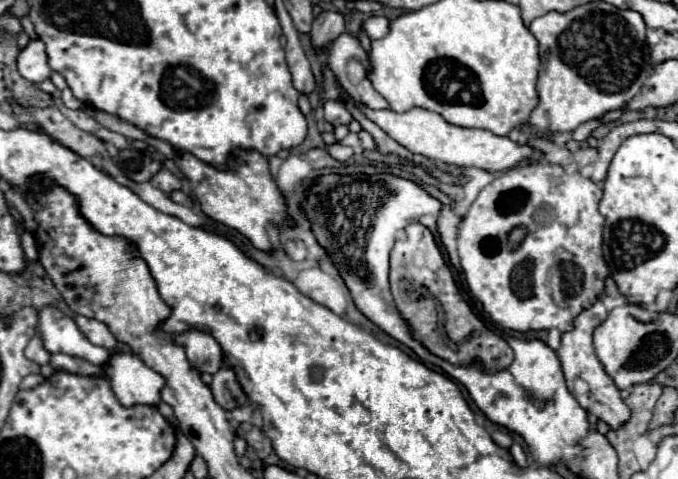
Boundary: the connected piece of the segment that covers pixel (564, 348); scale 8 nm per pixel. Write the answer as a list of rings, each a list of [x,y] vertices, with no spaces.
[[[598,300],[594,306],[590,306],[588,310],[582,310],[576,320],[574,320],[574,330],[562,334],[562,344],[560,344],[560,362],[562,362],[562,372],[566,376],[568,382],[568,390],[572,392],[572,396],[576,398],[576,402],[592,416],[596,416],[598,420],[606,422],[612,430],[622,428],[628,420],[630,420],[630,408],[624,402],[624,398],[620,396],[618,386],[614,384],[614,380],[606,374],[602,362],[598,360],[594,346],[592,346],[592,332],[598,324],[602,324],[602,320],[606,320],[608,310],[604,308],[604,304]]]

